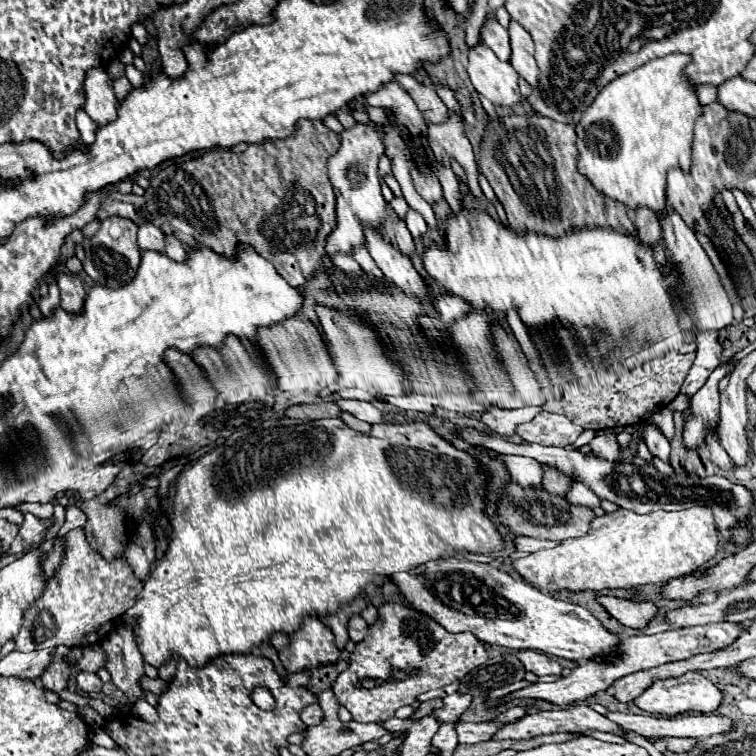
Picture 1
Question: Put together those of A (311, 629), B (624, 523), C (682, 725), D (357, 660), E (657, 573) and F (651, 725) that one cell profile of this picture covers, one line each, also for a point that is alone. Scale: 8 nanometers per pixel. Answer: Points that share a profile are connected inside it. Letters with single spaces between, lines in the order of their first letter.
A
B E
C F
D

